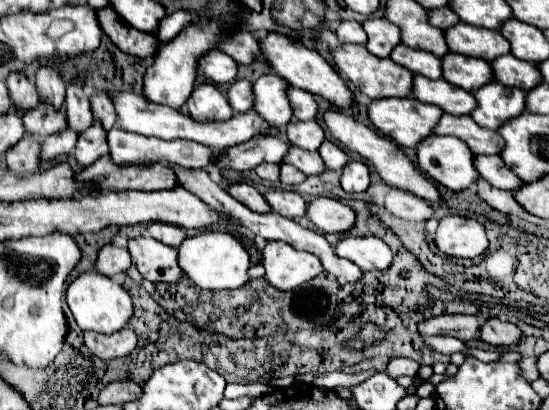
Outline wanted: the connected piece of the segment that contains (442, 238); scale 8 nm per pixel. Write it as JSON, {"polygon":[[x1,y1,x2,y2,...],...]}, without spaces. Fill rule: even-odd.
{"polygon":[[445,216,435,232,435,246,451,258,475,258,487,244,485,228,465,216]]}

